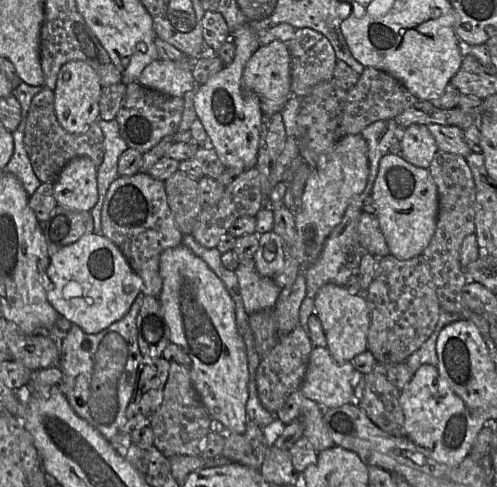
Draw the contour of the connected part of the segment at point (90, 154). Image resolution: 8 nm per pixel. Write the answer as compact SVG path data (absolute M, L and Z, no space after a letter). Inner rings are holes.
M43 87L31 101L24 131L24 145L32 169L41 183L54 183L65 165L77 157L89 158L98 169L105 154L105 138L97 121L93 122L88 130L82 134L68 133L60 125L56 116L54 91L47 87Z

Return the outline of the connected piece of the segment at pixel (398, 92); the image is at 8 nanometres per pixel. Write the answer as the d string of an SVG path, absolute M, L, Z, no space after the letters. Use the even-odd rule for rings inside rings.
M367 67L356 85L347 93L340 121L342 137L361 134L367 126L376 121L394 119L418 101L416 96L390 74Z

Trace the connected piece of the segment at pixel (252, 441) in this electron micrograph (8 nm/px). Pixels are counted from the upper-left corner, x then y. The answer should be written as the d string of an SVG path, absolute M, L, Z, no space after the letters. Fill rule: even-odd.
M248 420L243 434L229 432L224 427L224 431L220 435L225 440L221 456L260 470L269 447L262 428Z

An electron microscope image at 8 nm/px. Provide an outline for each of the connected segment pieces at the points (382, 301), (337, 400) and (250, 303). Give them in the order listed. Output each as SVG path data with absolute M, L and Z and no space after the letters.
M391 254L379 258L366 300L370 314L367 349L379 365L405 362L431 336L441 311L430 266L424 255L409 260L400 260Z
M313 347L299 390L304 397L316 401L323 408L355 402L354 369L352 361L338 363L328 347Z
M254 258L239 264L235 270L246 312L250 315L273 308L282 289L272 278L261 276Z

